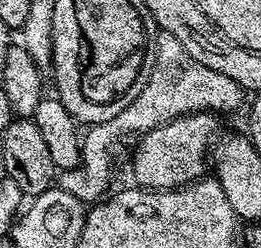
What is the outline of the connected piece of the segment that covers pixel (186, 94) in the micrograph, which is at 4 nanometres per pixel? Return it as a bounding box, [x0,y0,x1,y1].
[58,64,245,204]

